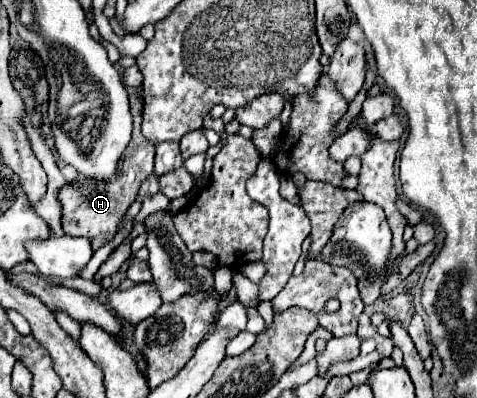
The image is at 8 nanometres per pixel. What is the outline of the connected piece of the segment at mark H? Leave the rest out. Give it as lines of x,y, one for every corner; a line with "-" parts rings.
131,94
131,116
133,116
133,136
131,142
127,144
123,156
119,158
117,164
117,178
111,182
105,180
95,180
95,178
85,178
79,174
75,184
65,184
59,190
59,204
61,204
61,226
67,236
87,236
91,240
93,250
101,248
109,240
115,238
117,228
127,214
129,206
135,202
139,194
139,186
153,174
153,156
155,156
155,146
141,134
141,114
143,114
143,104
141,100

